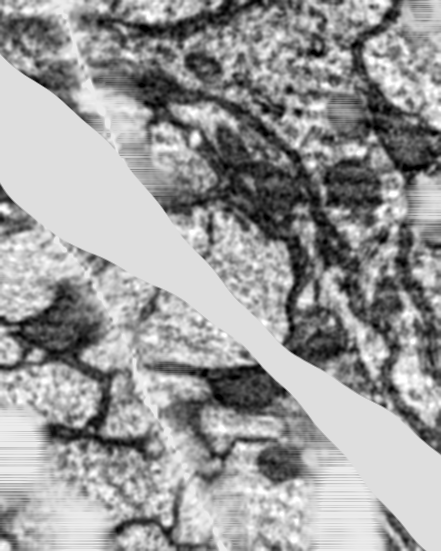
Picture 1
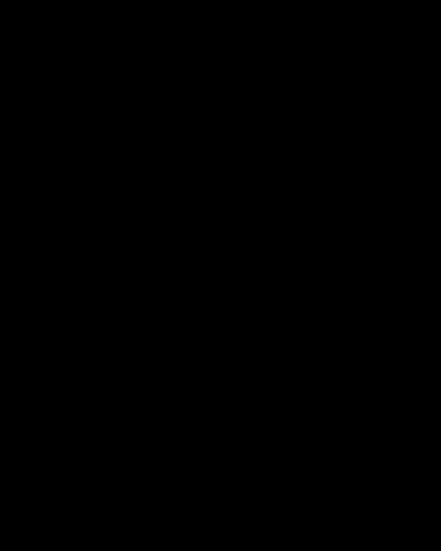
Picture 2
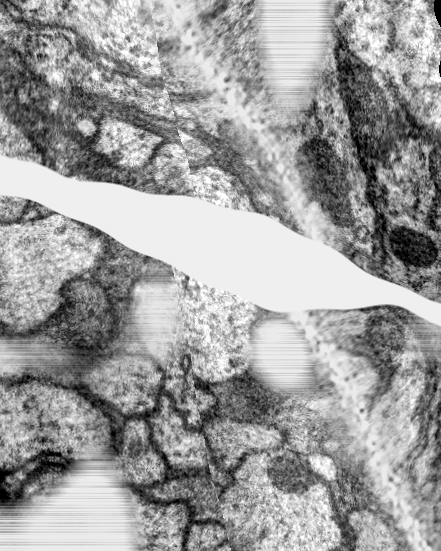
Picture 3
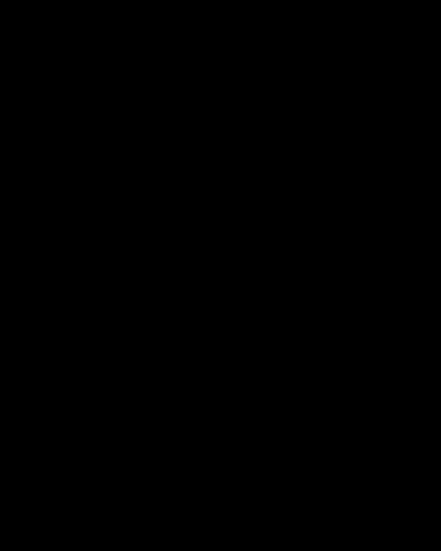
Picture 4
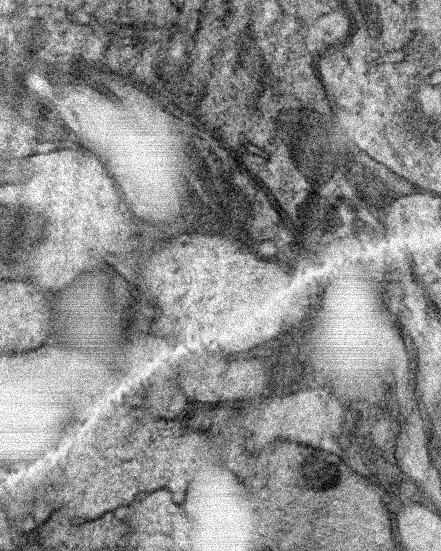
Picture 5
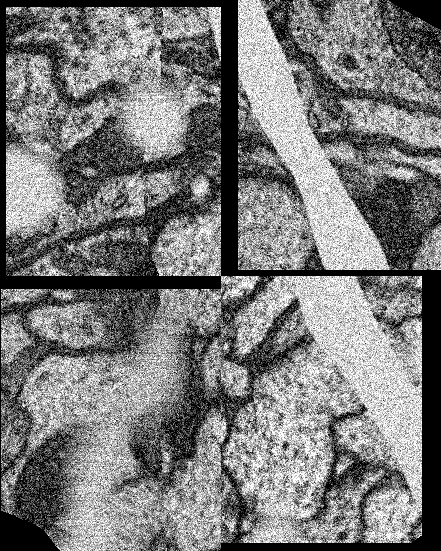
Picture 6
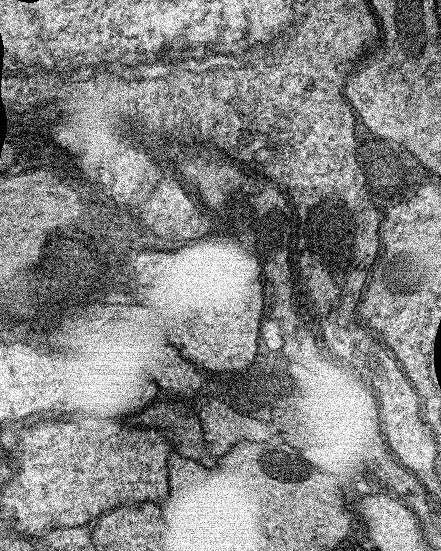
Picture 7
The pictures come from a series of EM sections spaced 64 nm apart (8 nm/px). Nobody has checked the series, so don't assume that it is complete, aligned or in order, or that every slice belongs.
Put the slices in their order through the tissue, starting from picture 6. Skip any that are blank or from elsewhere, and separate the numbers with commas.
6, 5, 1, 3, 7

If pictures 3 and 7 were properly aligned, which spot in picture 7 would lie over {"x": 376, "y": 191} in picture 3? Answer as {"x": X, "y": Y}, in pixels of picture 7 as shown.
{"x": 386, "y": 224}

